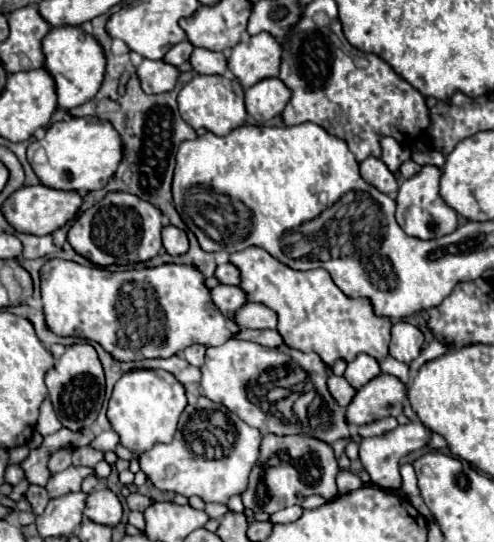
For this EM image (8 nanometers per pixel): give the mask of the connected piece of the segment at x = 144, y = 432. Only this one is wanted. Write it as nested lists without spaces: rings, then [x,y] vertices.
[[[137,369],[125,373],[113,389],[107,407],[107,419],[113,431],[119,435],[119,443],[141,455],[157,443],[171,443],[177,431],[177,421],[187,405],[185,387],[167,371],[161,369]]]

